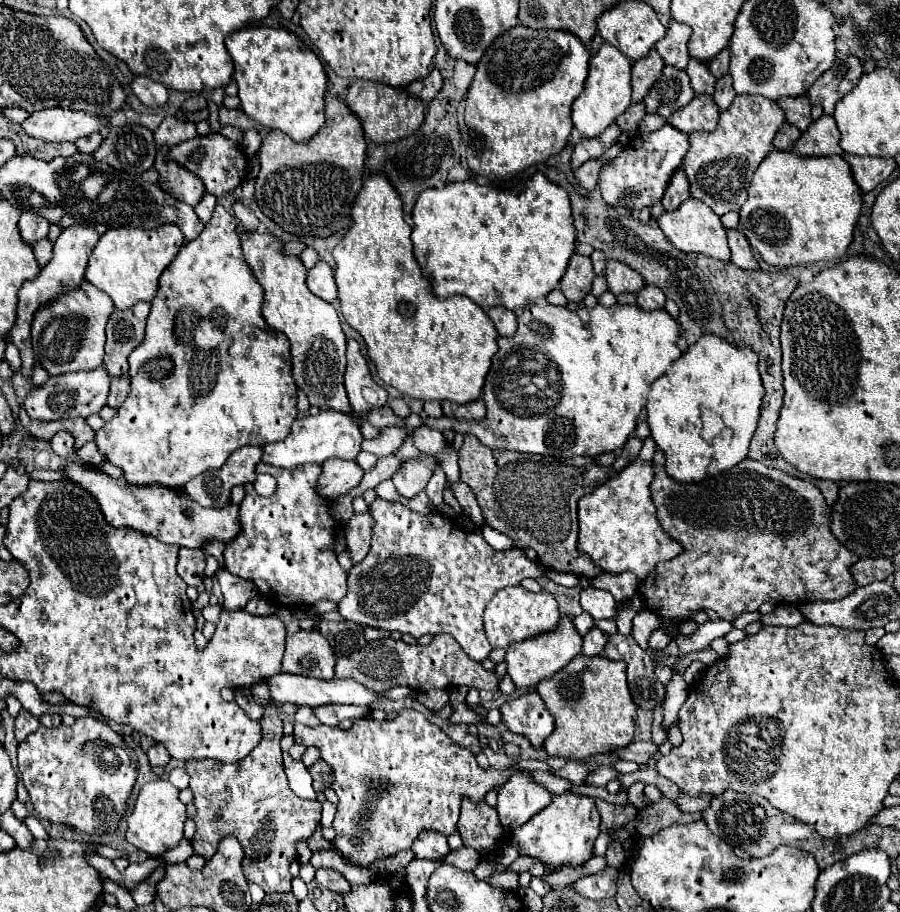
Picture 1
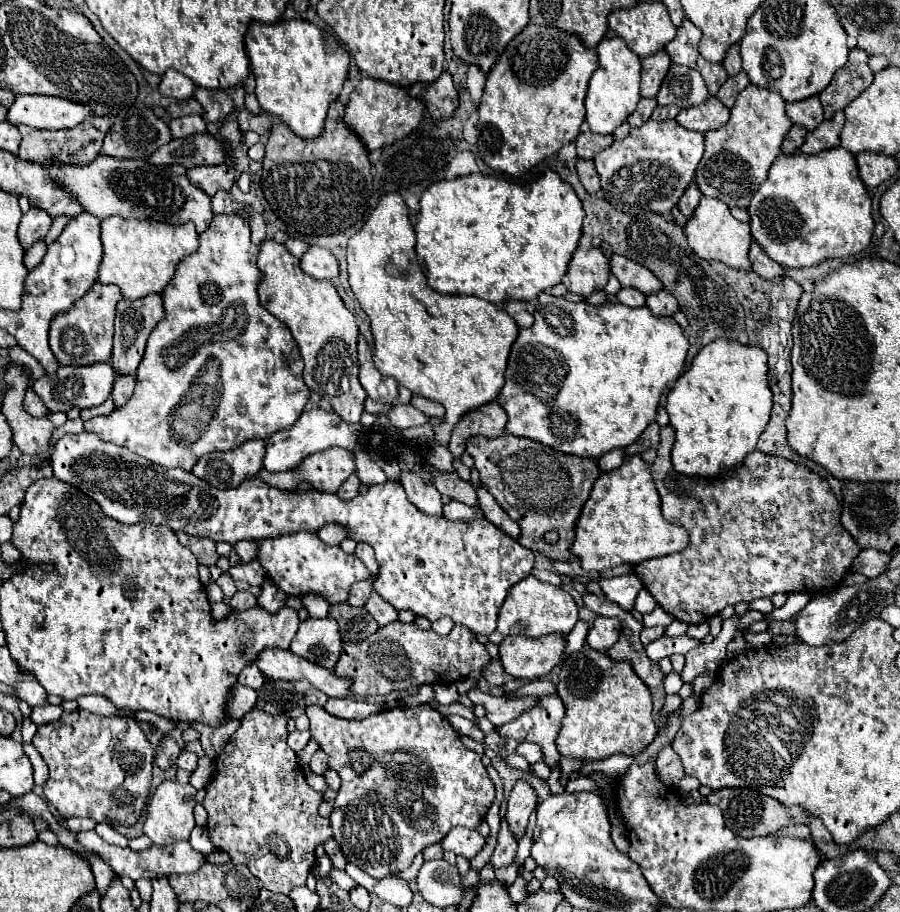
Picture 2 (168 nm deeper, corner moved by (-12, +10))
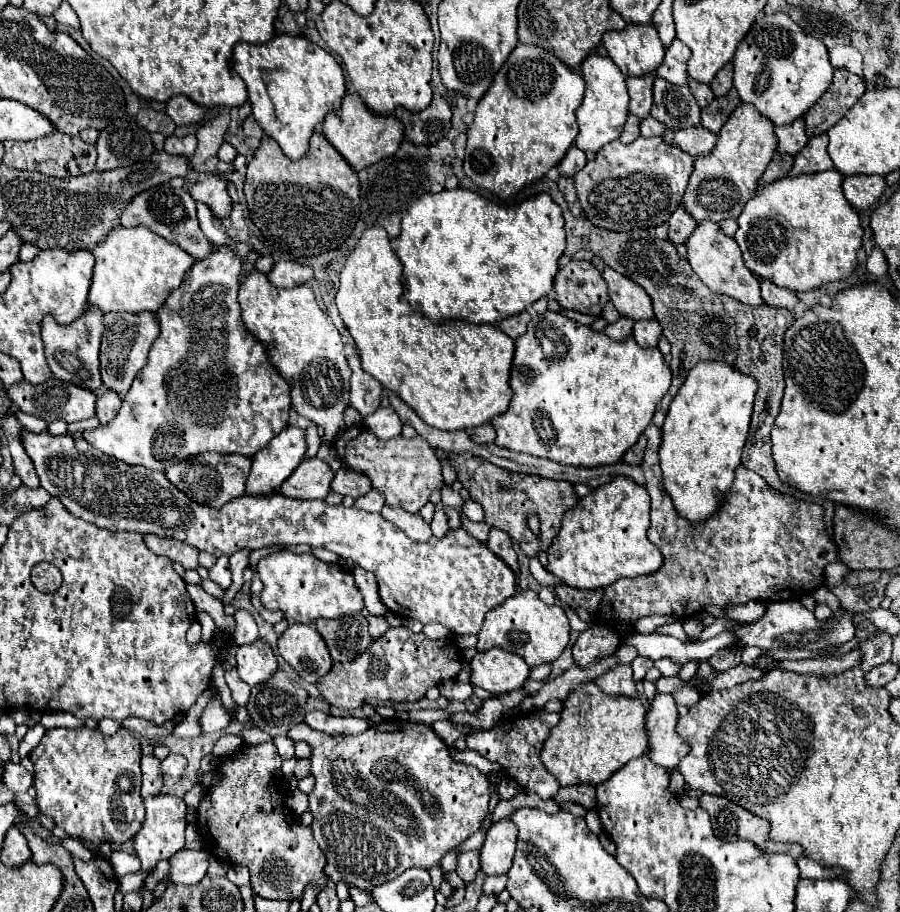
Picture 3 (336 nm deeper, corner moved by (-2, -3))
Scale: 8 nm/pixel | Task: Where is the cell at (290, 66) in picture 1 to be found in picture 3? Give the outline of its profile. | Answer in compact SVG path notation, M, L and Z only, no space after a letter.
M279 34L265 44L239 42L233 48L233 68L247 84L249 104L253 108L255 120L259 122L259 126L265 130L267 136L279 142L281 150L291 160L299 160L305 156L311 134L325 120L329 112L335 112L341 108L341 100L345 96L345 78L343 78L343 68L339 66L339 62L329 52L325 52L323 48L319 48L317 44L313 44L311 40L303 36Z

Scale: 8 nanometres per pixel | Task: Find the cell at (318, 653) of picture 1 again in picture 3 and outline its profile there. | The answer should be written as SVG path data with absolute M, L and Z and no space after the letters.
M289 624L289 628L279 636L279 654L303 680L313 684L319 682L333 666L321 634L317 634L313 626L305 624Z

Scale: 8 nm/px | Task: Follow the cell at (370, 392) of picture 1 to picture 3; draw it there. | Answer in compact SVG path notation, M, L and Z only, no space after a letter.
M359 354L349 358L349 368L353 372L353 376L351 376L351 406L355 406L359 410L359 414L365 418L373 410L379 408L379 398L381 398L383 388L371 374L367 374L361 368Z

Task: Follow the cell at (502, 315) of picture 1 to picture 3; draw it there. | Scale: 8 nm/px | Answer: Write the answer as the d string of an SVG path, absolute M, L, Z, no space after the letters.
M521 312L521 314L515 314L515 316L509 316L505 320L501 320L497 326L507 334L511 336L513 340L517 340L521 334L525 334L525 328L527 328L527 322L531 320L529 312Z

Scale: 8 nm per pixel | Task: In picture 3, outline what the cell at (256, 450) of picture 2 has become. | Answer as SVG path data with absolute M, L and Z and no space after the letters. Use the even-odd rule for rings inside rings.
M203 452L183 460L181 464L169 466L165 470L165 476L177 490L181 490L183 494L189 494L193 502L211 506L211 508L221 508L233 498L239 498L245 494L245 480L249 476L249 470L251 470L251 460L241 454L225 456L219 452ZM219 478L221 478L221 484L219 484Z

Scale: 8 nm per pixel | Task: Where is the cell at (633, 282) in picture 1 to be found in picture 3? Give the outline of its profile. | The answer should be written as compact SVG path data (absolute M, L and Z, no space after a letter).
M605 266L605 270L603 270L603 278L609 286L609 296L611 296L615 310L619 312L619 316L631 318L633 322L653 318L653 308L651 308L649 296L645 294L645 290L641 290L641 286L637 286L629 278L617 274L609 266Z

